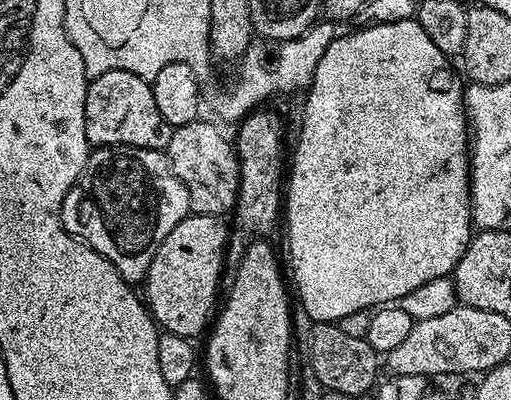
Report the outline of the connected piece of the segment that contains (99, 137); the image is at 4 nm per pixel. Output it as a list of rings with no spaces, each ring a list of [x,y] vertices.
[[[110,71],[88,82],[85,97],[85,133],[95,147],[144,147],[163,151],[171,140],[171,126],[157,110],[151,84],[128,71]]]

